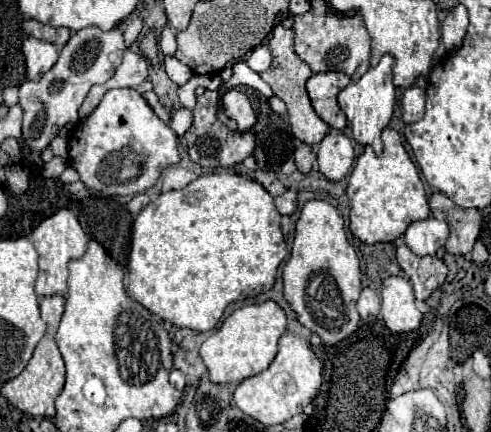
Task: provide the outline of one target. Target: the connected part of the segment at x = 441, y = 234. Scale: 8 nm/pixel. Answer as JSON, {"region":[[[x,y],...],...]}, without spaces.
{"region":[[[427,217],[423,221],[413,221],[403,241],[415,255],[435,255],[449,237],[449,225],[445,221],[439,221],[435,217]]]}

